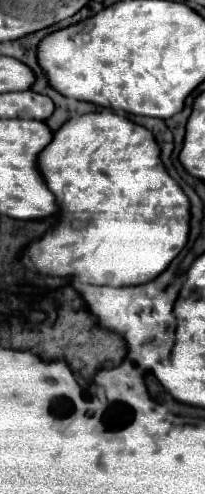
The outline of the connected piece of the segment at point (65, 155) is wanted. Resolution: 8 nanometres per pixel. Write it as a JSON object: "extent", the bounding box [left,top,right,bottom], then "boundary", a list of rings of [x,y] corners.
{"extent":[19,110,189,286],"boundary":[[[105,110],[105,112],[91,112],[91,114],[83,114],[77,118],[69,118],[55,134],[51,144],[47,144],[39,156],[37,156],[37,168],[47,184],[47,188],[55,194],[57,200],[57,224],[53,224],[47,234],[43,234],[41,238],[33,240],[31,244],[27,244],[19,256],[19,260],[35,274],[47,274],[47,276],[55,276],[55,278],[73,278],[85,284],[95,284],[95,286],[135,286],[135,284],[145,284],[153,278],[157,278],[167,266],[169,262],[181,252],[181,248],[187,242],[187,234],[189,234],[189,200],[183,194],[183,190],[177,186],[177,182],[167,174],[167,170],[163,168],[161,160],[159,160],[159,146],[153,138],[153,134],[149,130],[145,130],[143,126],[133,124],[131,120],[115,114],[113,110]]]}

